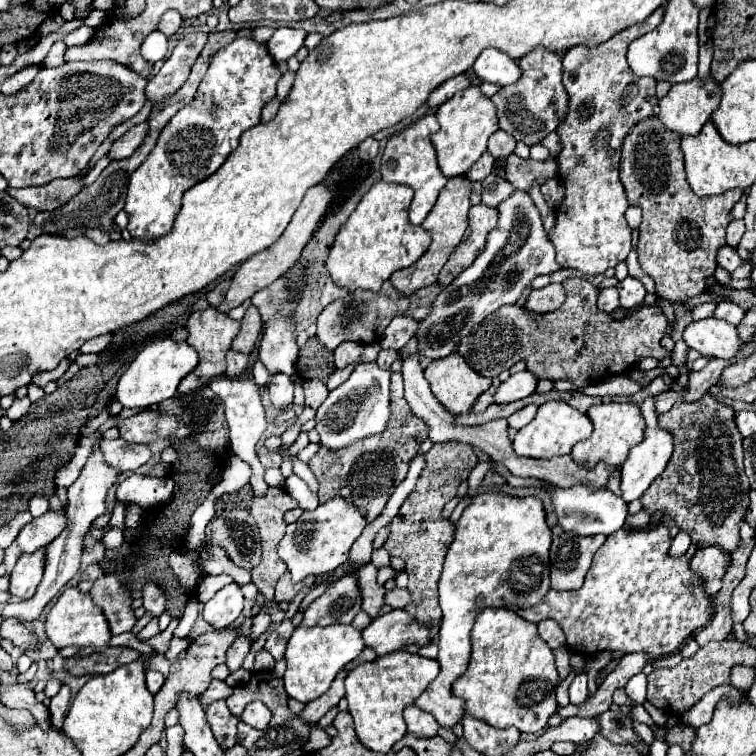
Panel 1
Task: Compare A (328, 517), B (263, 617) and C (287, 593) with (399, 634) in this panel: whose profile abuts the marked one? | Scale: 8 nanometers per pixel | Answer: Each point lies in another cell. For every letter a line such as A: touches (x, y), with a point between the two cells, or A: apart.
A: apart
B: apart
C: apart

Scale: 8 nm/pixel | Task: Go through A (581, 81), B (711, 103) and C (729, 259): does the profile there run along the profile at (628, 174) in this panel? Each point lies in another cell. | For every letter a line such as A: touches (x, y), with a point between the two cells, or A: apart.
A: touches (620, 158)
B: touches (667, 127)
C: touches (716, 254)

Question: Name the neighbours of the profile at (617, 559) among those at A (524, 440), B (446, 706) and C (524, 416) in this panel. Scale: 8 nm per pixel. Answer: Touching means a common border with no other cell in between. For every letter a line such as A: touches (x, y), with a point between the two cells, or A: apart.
A: apart
B: touches (535, 603)
C: apart

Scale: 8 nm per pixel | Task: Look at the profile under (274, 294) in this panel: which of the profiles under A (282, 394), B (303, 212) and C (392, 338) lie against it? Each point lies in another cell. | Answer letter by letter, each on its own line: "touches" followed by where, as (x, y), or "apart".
A: touches (283, 372)
B: touches (264, 286)
C: apart

